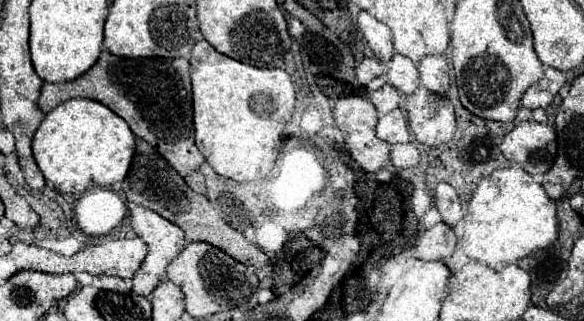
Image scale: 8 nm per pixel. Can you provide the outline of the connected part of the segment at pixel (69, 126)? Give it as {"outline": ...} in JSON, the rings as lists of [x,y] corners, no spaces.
{"outline":[[[69,99],[59,103],[45,115],[33,135],[33,159],[39,165],[45,181],[53,183],[61,193],[83,193],[91,185],[115,187],[123,181],[129,163],[135,153],[135,135],[131,135],[127,123],[109,111],[105,105],[91,99]]]}

